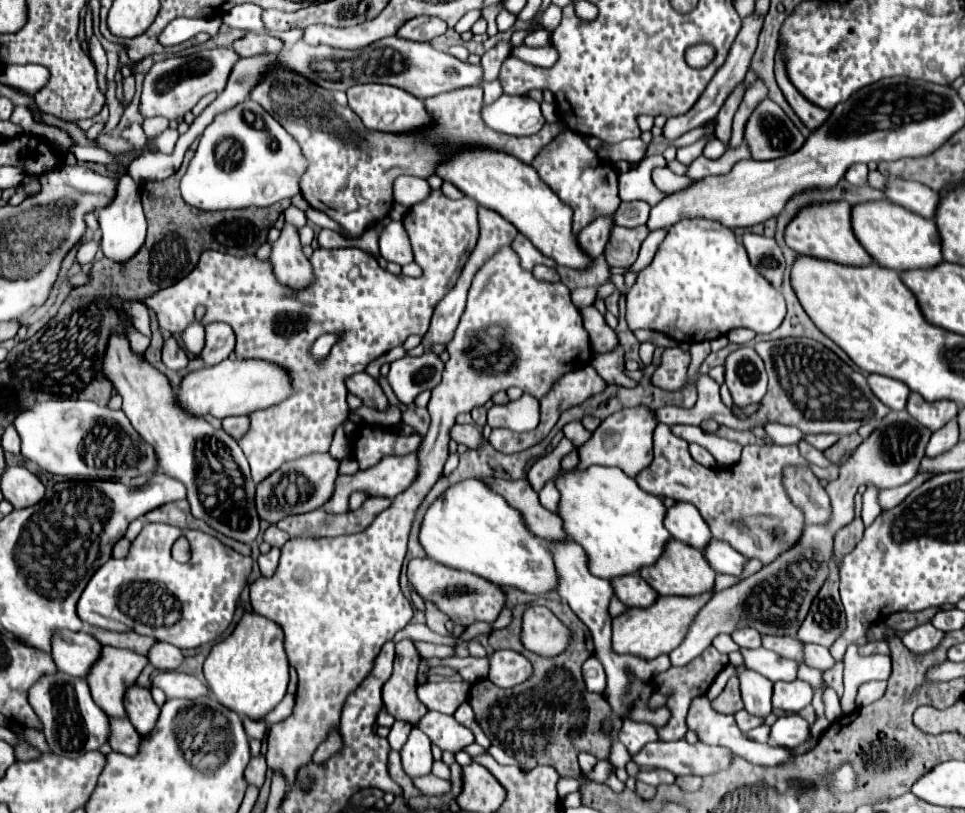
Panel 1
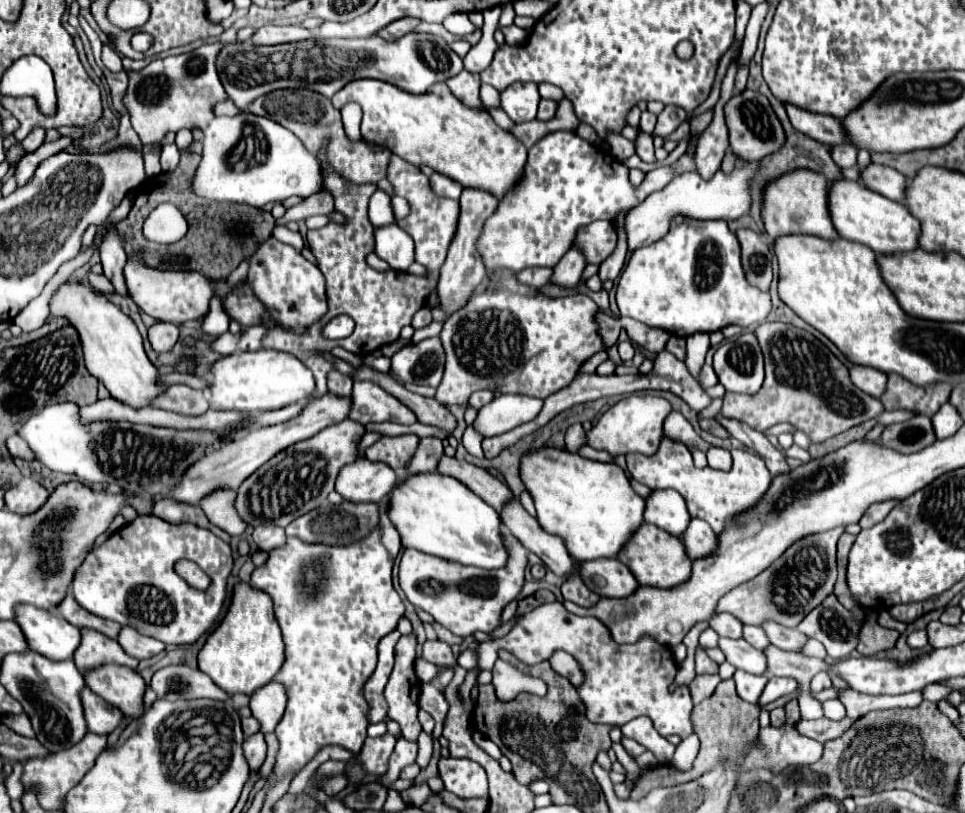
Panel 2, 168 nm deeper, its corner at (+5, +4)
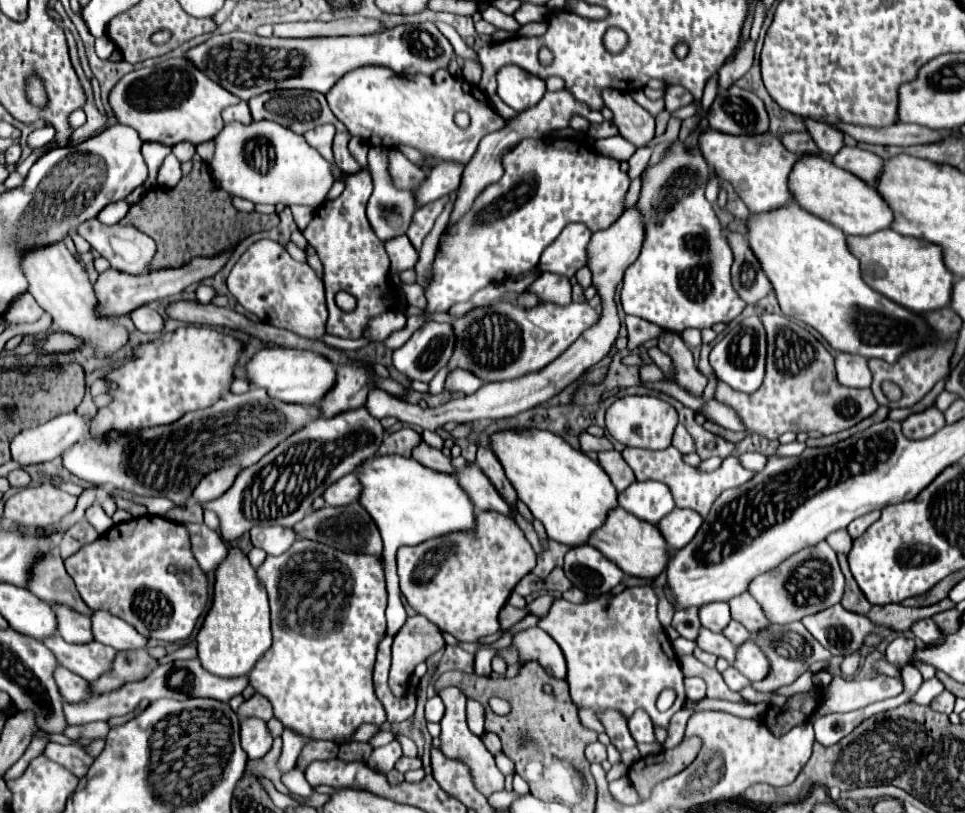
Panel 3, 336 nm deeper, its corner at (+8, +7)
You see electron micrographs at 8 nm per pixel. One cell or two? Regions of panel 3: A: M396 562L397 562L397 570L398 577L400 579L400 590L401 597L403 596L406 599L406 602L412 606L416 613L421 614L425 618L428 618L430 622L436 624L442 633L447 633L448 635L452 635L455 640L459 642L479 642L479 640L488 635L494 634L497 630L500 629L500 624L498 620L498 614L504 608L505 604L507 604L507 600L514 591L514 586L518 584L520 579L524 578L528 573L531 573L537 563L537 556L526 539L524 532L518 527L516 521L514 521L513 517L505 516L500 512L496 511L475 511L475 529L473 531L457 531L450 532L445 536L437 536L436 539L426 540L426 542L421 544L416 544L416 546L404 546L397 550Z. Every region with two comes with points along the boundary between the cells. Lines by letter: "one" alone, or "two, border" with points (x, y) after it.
A: one

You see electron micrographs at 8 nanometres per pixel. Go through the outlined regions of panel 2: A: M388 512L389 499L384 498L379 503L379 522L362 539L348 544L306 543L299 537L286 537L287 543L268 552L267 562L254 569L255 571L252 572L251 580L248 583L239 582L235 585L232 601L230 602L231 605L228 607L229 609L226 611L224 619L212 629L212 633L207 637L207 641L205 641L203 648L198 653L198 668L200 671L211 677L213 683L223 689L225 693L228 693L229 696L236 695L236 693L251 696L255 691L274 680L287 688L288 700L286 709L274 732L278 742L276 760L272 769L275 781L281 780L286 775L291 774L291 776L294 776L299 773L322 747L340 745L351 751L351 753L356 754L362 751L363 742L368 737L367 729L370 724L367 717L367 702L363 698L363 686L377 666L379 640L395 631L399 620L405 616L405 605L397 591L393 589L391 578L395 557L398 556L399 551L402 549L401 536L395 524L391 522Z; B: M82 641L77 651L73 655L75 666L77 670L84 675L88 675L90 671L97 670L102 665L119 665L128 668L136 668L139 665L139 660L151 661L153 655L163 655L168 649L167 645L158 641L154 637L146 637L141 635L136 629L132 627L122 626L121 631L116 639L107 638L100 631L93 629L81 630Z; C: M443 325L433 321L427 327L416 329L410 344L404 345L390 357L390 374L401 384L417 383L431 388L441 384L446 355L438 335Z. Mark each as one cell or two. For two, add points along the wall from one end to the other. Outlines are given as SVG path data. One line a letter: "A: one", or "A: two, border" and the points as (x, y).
A: two, border (248, 583), (271, 599), (274, 617), (281, 631), (284, 659), (274, 679)
B: two, border (116, 640), (128, 654), (138, 660)
C: two, border (437, 336), (426, 337), (419, 342), (410, 344)

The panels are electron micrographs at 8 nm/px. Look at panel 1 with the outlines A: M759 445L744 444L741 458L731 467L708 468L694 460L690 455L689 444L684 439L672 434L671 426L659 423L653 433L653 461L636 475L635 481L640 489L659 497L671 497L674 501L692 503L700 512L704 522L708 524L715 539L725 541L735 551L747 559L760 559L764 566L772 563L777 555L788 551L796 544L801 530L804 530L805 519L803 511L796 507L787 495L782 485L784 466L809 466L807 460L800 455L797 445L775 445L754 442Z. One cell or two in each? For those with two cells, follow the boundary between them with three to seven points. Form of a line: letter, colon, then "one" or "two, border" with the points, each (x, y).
A: one

